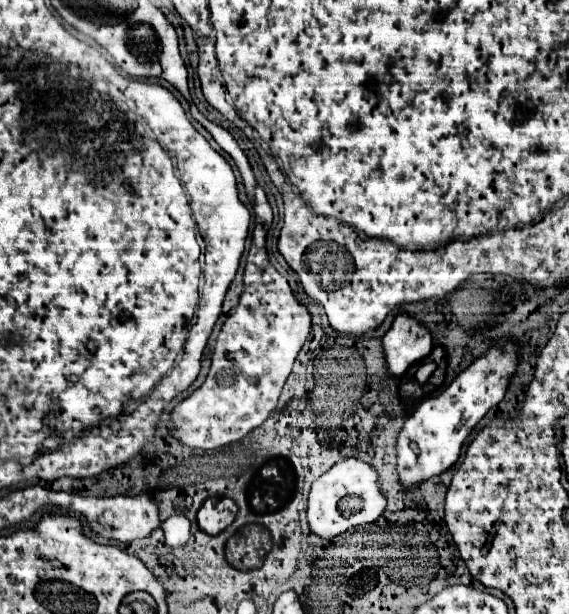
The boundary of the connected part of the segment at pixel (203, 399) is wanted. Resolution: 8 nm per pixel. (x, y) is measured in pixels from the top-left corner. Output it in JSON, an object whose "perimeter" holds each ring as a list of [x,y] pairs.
{"perimeter":[[[192,106],[192,116],[210,132],[218,146],[232,156],[242,174],[246,194],[254,194],[252,208],[256,216],[254,238],[244,268],[244,292],[240,296],[236,312],[226,318],[218,334],[206,382],[194,394],[182,400],[172,412],[170,426],[180,442],[192,448],[215,450],[240,442],[248,432],[258,428],[276,408],[292,364],[310,334],[310,314],[302,304],[296,302],[288,280],[268,260],[264,242],[266,232],[272,224],[272,208],[264,190],[254,180],[246,154],[224,128],[204,118],[196,110],[196,106]]]}

